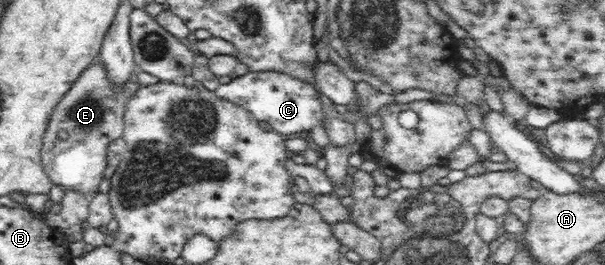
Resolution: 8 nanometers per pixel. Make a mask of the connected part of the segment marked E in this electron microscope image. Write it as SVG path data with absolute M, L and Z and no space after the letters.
M99 60L79 75L55 106L50 122L47 122L46 134L43 134L43 168L53 184L63 190L79 191L90 198L100 192L99 184L105 178L107 145L122 137L123 113L139 87L129 81L125 86L111 86L107 70Z

